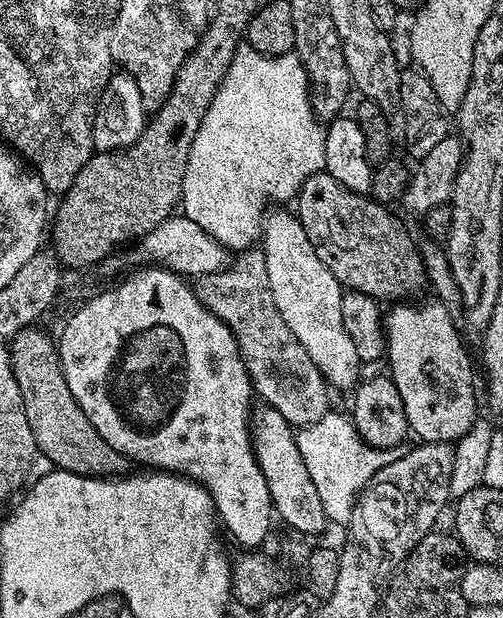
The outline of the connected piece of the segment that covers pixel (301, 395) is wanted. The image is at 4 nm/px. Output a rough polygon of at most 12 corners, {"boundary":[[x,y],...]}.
{"boundary":[[262,249],[194,283],[233,332],[254,393],[291,427],[329,386],[281,320]]}

